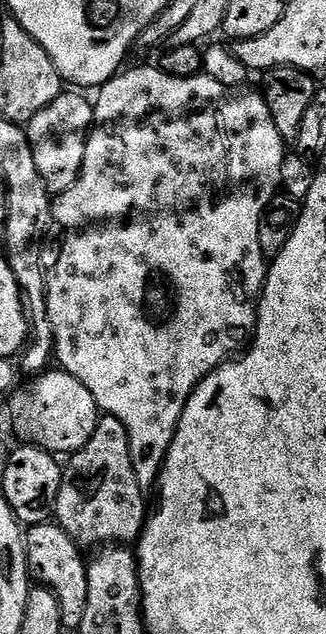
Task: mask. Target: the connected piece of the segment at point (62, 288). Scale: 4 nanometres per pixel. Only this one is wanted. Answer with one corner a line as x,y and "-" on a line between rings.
133,67
122,70
120,73
108,79
104,87
100,88
95,95
95,126
88,132
89,140
87,141
87,157
85,164
77,179
69,186
69,188
60,196
59,202
56,204
55,211
59,216
59,223
65,226
65,252
61,255
61,264
57,267
57,276
50,278
47,283
47,318
49,326
52,327
55,336
55,355
59,360
60,366
68,369
82,379
86,385
93,391
93,395
97,398
98,404
108,414
115,415
125,423
126,429
129,431
130,440
141,455
145,459
150,459
158,465
164,464
165,457
169,453
169,447
173,444
173,439
176,437
177,427
180,425
183,417
185,406
193,392
197,390
206,377
209,376
217,367
226,362
234,354
233,350
240,345
241,342
248,340
254,334
257,325
257,309
261,292
265,289
265,276
267,274
267,248
263,242
263,224
265,222
265,210
267,205
273,199
273,196
282,190
283,184
283,165
287,158
287,150
285,151
285,139
282,128
279,126
272,107
269,106
268,98
264,94
261,95
257,91
245,91
247,89
234,89
232,86
225,86
215,77
198,73
198,75
172,75
169,71
164,71
161,67

